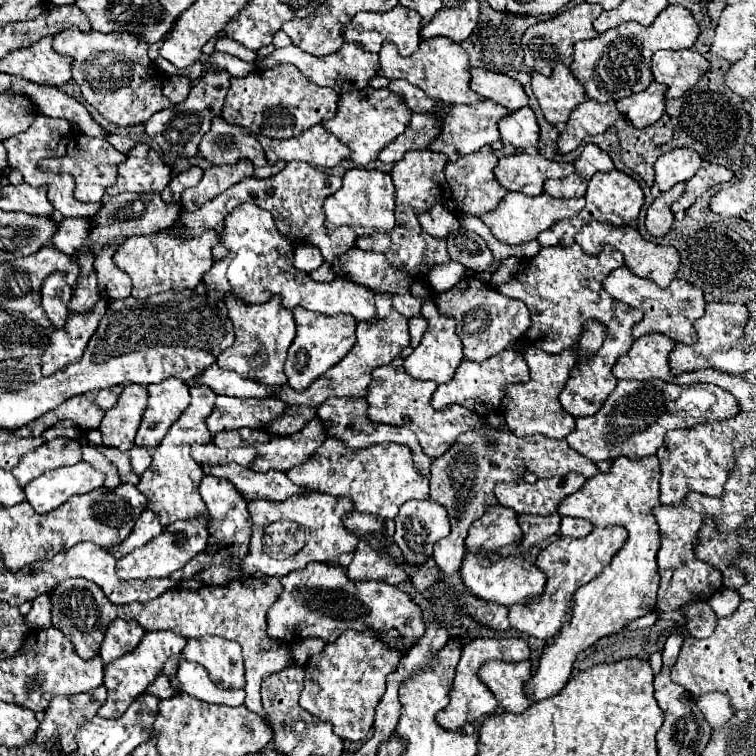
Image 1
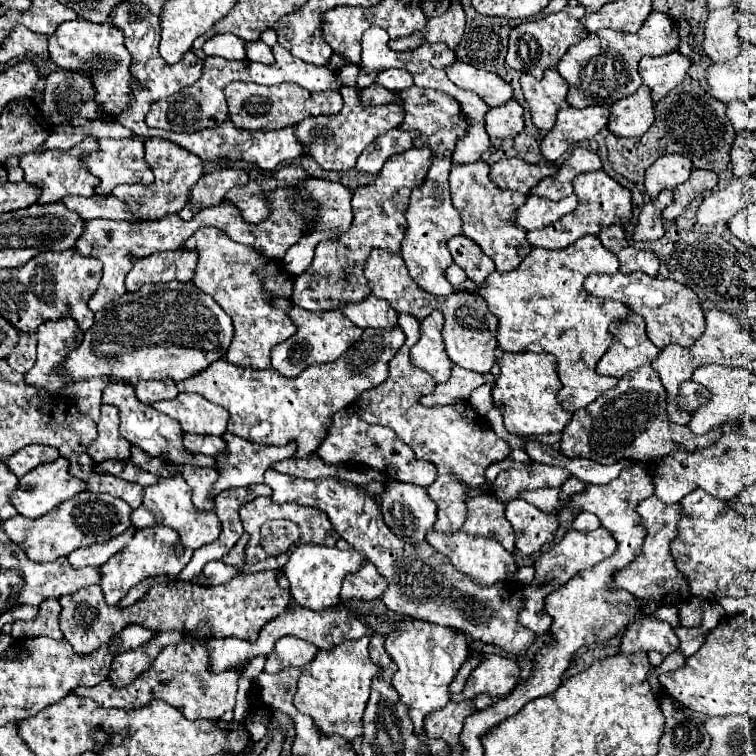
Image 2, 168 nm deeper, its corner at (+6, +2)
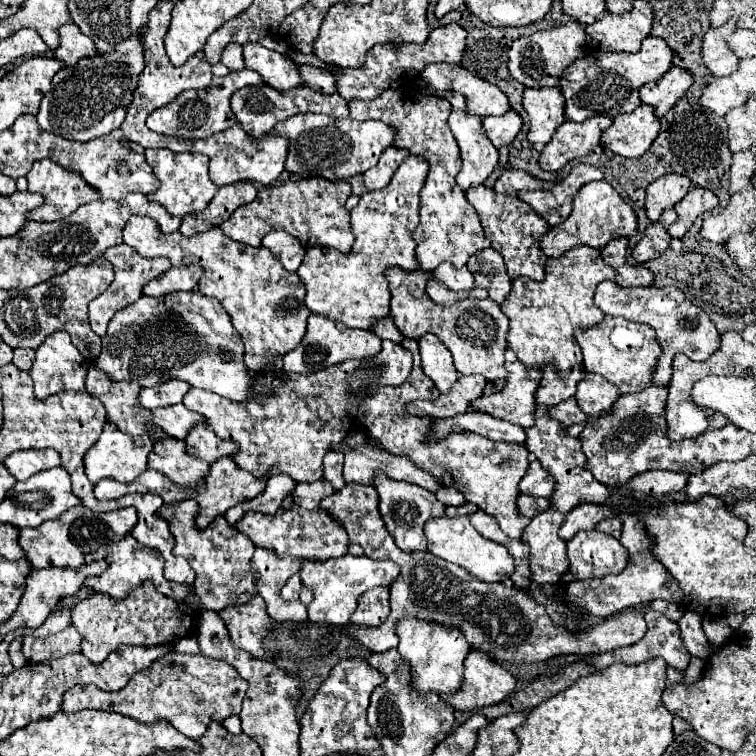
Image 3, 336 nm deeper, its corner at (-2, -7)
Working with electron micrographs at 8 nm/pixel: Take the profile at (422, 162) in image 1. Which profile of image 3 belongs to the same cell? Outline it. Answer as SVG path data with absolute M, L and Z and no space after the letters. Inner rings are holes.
M406 157L400 167L396 169L392 181L378 191L368 191L360 197L360 203L352 211L352 233L356 237L350 253L340 253L324 247L312 247L306 251L306 257L296 271L298 277L302 279L306 287L306 307L316 313L324 315L326 319L340 321L350 329L370 329L370 325L376 321L376 317L384 317L390 311L390 291L388 281L384 277L384 271L390 265L398 265L406 271L416 269L416 259L414 259L414 247L416 241L412 233L418 227L418 207L420 207L420 189L424 187L428 175L428 163L420 157Z

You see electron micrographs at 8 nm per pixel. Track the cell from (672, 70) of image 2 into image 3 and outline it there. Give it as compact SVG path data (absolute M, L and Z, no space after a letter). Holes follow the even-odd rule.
M672 67L658 81L650 81L642 85L640 99L642 103L648 103L654 107L656 117L662 117L690 89L690 85L692 85L692 75L686 69Z

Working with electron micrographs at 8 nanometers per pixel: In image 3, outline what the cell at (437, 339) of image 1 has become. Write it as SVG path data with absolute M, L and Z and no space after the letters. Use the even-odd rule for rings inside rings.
M432 333L424 335L418 343L422 355L422 371L434 381L440 393L448 393L458 379L458 371L454 369L450 351Z

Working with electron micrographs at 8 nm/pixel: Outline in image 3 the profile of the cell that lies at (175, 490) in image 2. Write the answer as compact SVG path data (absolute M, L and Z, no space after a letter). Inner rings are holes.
M184 499L174 505L162 505L160 517L168 521L170 531L176 537L174 555L184 557L196 573L194 593L204 609L220 611L232 603L246 603L256 593L254 587L256 573L250 569L250 559L256 547L246 535L232 529L222 515L216 517L212 525L208 525L206 529L198 529L196 525L198 503L194 499Z

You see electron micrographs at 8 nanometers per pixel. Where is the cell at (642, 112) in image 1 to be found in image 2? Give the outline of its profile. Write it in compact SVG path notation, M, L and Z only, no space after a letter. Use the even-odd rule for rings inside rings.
M640 86L632 96L612 106L608 130L622 138L642 136L654 122L654 102L650 90Z

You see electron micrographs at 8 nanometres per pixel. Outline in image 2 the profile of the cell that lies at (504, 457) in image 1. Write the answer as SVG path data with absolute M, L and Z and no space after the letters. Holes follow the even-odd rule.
M438 476L426 490L438 504L438 520L434 528L440 532L460 530L466 520L466 502L462 500L468 486L462 486L454 476Z

